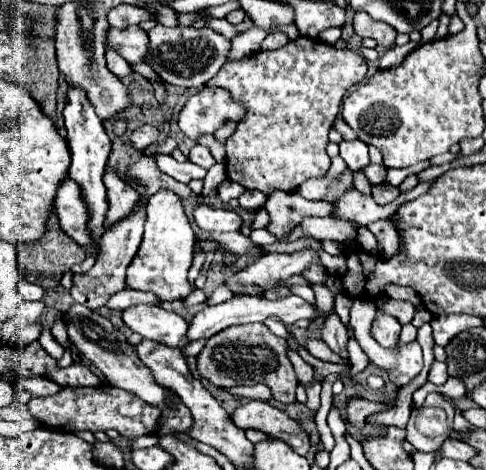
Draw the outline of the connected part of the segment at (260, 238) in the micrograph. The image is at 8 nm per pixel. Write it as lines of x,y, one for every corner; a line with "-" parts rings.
255,229
255,231
251,231
251,235
249,235
249,239
255,243
255,245
267,245
267,243
277,243
277,239
271,235
271,233
267,233
265,229

